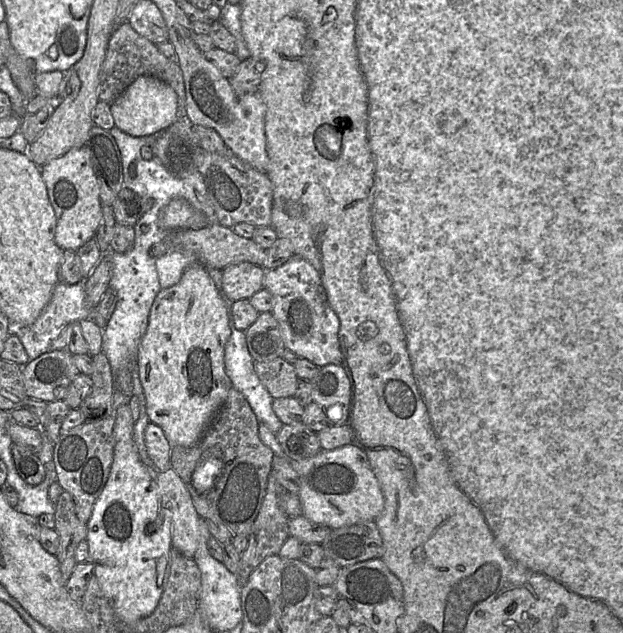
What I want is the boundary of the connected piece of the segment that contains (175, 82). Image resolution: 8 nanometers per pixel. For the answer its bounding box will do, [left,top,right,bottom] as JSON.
[98,21,186,118]

